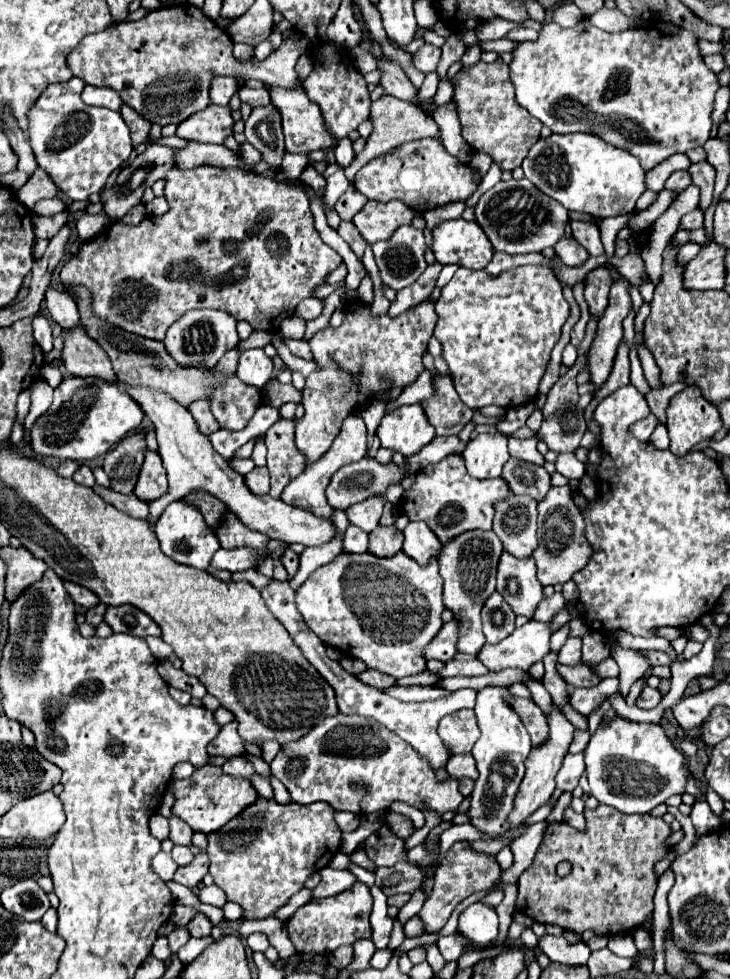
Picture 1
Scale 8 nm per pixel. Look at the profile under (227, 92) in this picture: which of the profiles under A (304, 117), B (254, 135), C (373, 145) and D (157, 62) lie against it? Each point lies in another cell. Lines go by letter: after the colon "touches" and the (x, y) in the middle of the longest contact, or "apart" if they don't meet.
A: apart
B: apart
C: apart
D: touches (216, 77)

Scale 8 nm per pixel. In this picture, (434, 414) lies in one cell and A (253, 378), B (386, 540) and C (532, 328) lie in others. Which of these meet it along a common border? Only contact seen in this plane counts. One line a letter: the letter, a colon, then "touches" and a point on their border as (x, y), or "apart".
A: apart
B: apart
C: touches (459, 396)

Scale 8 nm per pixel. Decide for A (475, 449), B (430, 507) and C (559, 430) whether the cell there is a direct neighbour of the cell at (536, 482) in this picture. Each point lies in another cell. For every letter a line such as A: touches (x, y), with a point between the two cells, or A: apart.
A: touches (503, 466)
B: touches (507, 483)
C: apart

